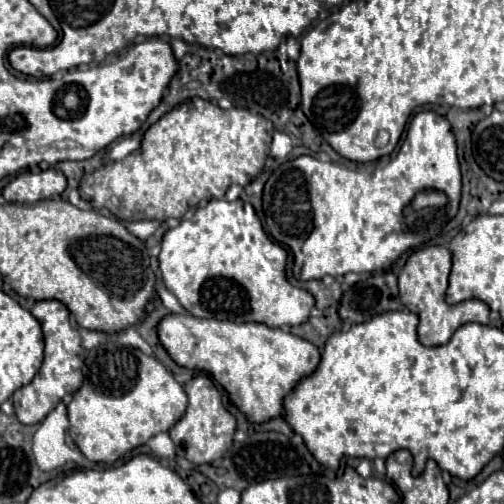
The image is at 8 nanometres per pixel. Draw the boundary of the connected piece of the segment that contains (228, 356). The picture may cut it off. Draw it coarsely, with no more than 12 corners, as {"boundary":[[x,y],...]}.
{"boundary":[[191,314],[157,324],[175,364],[215,376],[251,422],[321,358],[261,322]]}

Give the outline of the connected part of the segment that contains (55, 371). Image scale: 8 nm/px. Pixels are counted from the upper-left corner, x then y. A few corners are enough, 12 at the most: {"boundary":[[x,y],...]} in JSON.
{"boundary":[[57,300],[35,302],[43,366],[13,394],[15,416],[39,424],[83,382],[81,334]]}

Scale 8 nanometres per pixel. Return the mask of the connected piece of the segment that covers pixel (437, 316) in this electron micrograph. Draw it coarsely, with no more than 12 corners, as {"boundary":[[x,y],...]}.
{"boundary":[[413,252],[397,275],[423,346],[461,324],[489,324],[489,306],[445,302],[451,252]]}

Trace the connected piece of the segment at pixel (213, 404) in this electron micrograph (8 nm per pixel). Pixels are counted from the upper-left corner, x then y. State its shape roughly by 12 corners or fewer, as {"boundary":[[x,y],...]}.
{"boundary":[[207,374],[185,384],[189,406],[169,430],[177,456],[211,464],[237,418]]}

